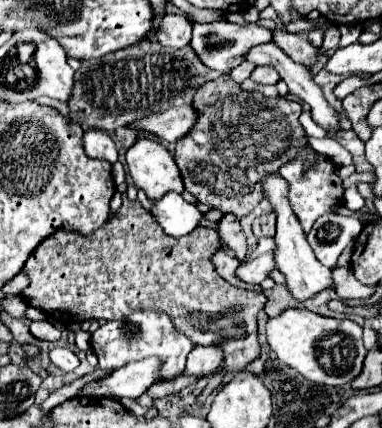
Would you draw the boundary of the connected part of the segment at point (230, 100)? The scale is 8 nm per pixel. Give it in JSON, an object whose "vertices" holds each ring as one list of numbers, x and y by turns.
{"vertices":[[228,74,218,76,216,80,206,82,194,94,194,108,200,112,200,118,182,142,176,142,174,160,180,168,184,188,198,198,198,202,208,204,220,212,232,212,238,220,248,216,254,206,262,200,260,180,266,172,278,172,278,166,294,158,298,146,308,146,304,140,304,130,298,122,302,108,296,100,290,98,264,98,262,94,244,92,238,84,232,82]]}

